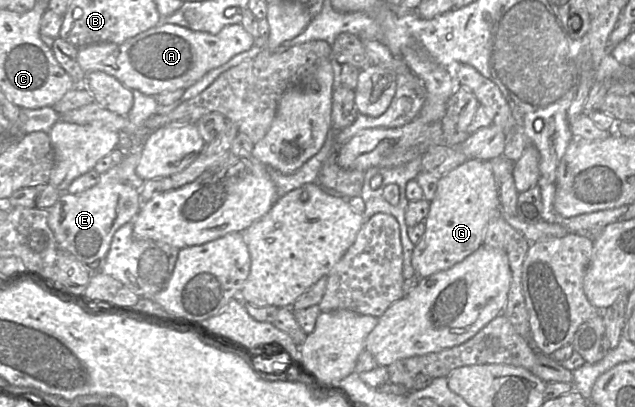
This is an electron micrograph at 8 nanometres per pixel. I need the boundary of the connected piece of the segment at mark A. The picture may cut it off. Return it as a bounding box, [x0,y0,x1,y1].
[77,23,254,97]

